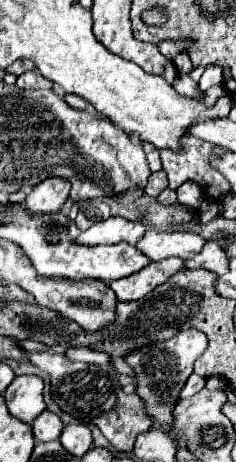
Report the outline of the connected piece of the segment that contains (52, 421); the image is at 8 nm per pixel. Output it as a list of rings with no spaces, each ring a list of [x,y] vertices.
[[[42,411],[34,421],[32,421],[32,431],[34,431],[34,437],[38,441],[56,441],[60,439],[62,435],[62,429],[64,429],[64,423],[60,421],[60,417],[52,411]]]

